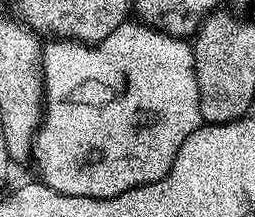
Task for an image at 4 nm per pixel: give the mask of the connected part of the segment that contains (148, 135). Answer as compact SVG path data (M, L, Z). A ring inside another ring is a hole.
M130 19L124 25L115 27L115 31L107 35L107 39L96 43L68 39L50 40L41 51L41 70L45 76L43 120L31 148L31 161L37 164L37 173L41 176L38 178L44 185L63 195L107 199L123 195L140 185L163 179L171 171L171 163L175 163L175 155L179 155L179 147L183 147L183 139L187 139L187 135L200 129L203 124L199 111L199 83L195 79L192 44L180 37L160 33L158 29L153 29L150 25L142 25L136 20Z

